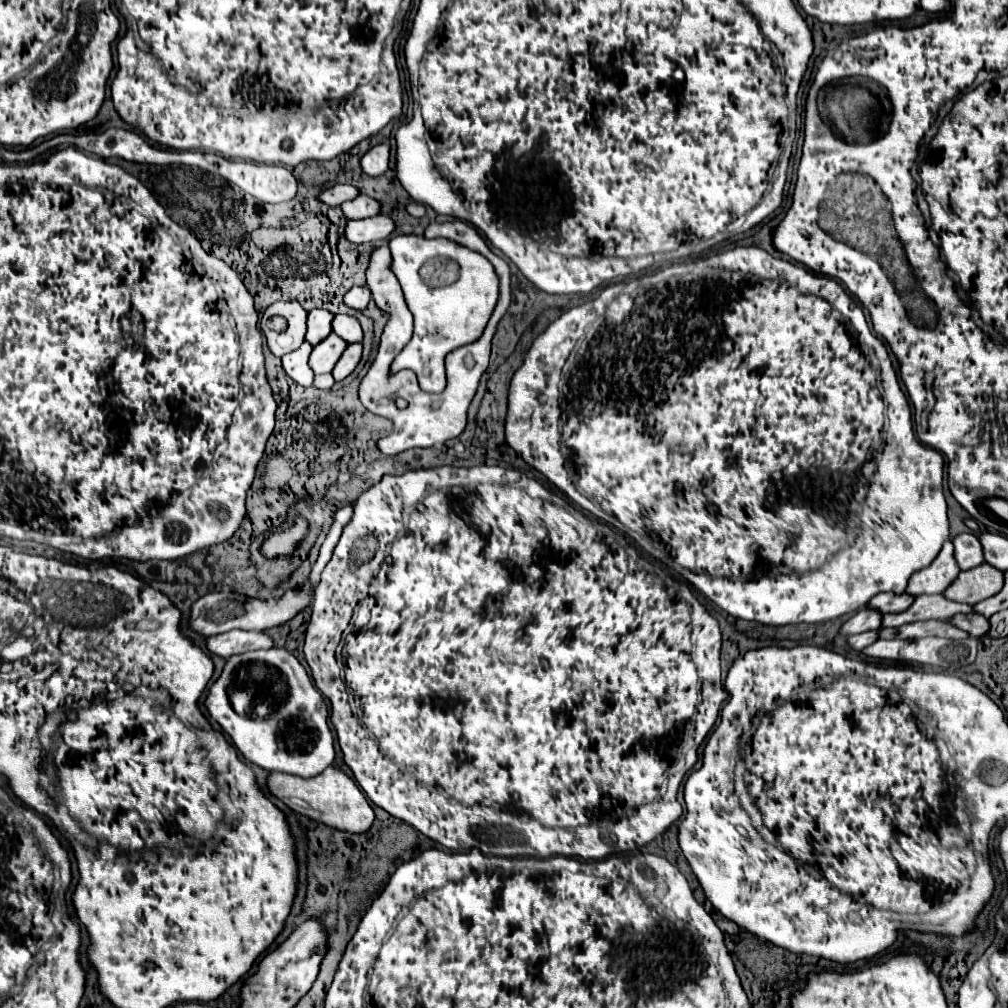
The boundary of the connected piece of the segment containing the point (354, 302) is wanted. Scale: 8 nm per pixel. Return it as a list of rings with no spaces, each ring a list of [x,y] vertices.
[[[354,286],[354,288],[350,288],[350,292],[346,292],[346,296],[344,296],[344,302],[350,308],[364,310],[368,306],[368,302],[370,302],[368,286]]]

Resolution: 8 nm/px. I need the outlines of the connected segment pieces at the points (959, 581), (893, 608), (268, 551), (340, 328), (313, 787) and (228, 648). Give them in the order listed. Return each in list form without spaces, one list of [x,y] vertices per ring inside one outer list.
[[[988,562],[964,570],[958,574],[958,578],[944,590],[944,596],[954,602],[964,604],[978,604],[994,594],[998,594],[1004,586],[1004,572],[990,566]]]
[[[878,594],[876,598],[870,600],[868,606],[880,610],[882,614],[886,612],[902,612],[910,608],[910,602],[914,602],[912,594]]]
[[[296,516],[296,524],[284,532],[274,532],[274,534],[268,534],[266,536],[266,542],[262,546],[262,552],[266,556],[278,556],[278,554],[290,554],[296,544],[304,538],[304,530],[300,528],[306,528],[306,520]]]
[[[336,314],[332,322],[332,330],[346,342],[362,342],[362,336],[364,336],[358,318],[346,316],[346,314]]]
[[[326,768],[322,774],[314,778],[300,778],[292,774],[282,774],[282,772],[272,772],[268,778],[270,792],[280,798],[288,808],[296,810],[298,814],[304,814],[316,822],[322,822],[330,828],[342,830],[342,832],[352,832],[352,834],[362,834],[366,832],[372,822],[374,822],[374,810],[362,790],[356,786],[356,782],[346,776],[340,768]]]
[[[230,630],[208,638],[208,650],[222,658],[230,658],[234,654],[244,654],[260,648],[274,648],[274,640],[266,632]]]

